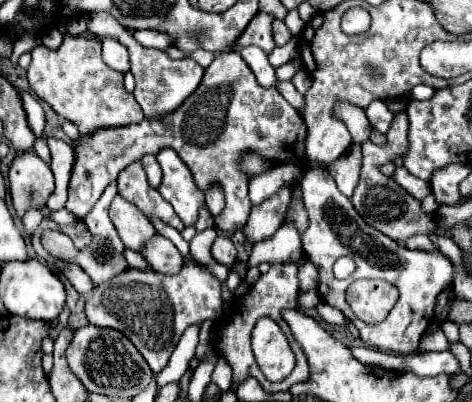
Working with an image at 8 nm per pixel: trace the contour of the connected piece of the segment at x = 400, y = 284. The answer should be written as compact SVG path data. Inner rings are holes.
M324 169L320 179L314 181L316 185L310 185L306 189L302 189L302 197L304 197L304 205L310 217L310 225L306 229L306 233L302 235L302 247L304 253L320 267L320 285L318 291L322 295L322 299L340 309L342 313L346 313L350 317L350 321L356 325L356 329L360 331L360 337L364 343L368 343L374 349L382 349L382 351L396 351L396 353L412 353L418 349L420 337L424 335L426 327L432 323L434 319L434 307L436 307L436 299L444 289L452 287L456 269L454 263L440 251L422 251L422 249L408 249L396 241L392 241L390 237L386 237L384 233L372 229L352 207L352 201L348 197L344 197L334 179L330 177L330 173ZM350 255L350 259L356 263L354 273L350 275L350 279L336 279L332 275L332 265L336 259ZM356 279L384 279L388 283L392 283L400 297L398 303L394 305L394 309L390 311L390 315L376 325L368 325L364 321L360 321L354 311L350 309L350 305L344 299L344 293L348 289L348 285Z

